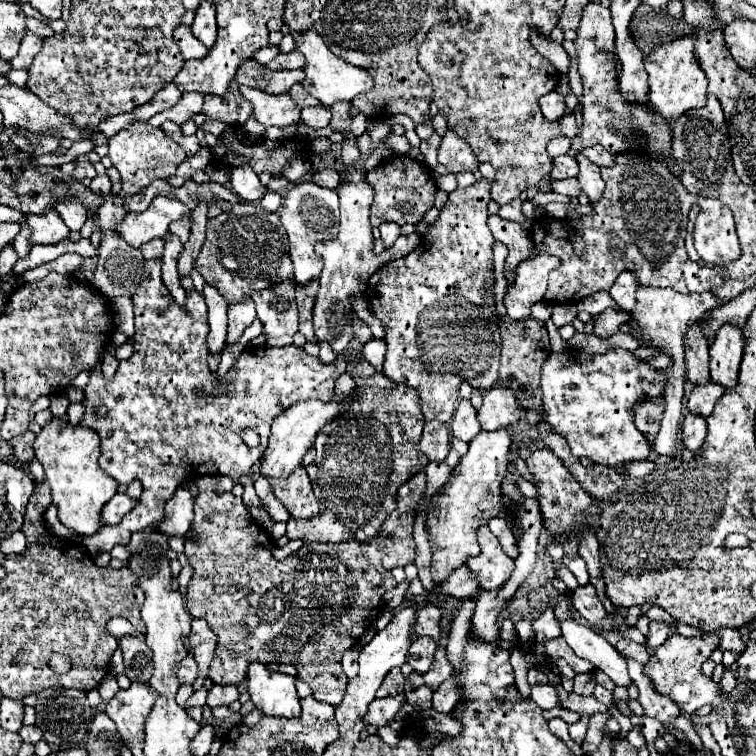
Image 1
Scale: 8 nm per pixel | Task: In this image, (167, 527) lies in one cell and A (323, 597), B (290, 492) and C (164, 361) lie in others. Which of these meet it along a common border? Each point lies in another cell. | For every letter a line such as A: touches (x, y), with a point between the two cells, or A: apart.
A: touches (192, 517)
B: apart
C: touches (170, 498)

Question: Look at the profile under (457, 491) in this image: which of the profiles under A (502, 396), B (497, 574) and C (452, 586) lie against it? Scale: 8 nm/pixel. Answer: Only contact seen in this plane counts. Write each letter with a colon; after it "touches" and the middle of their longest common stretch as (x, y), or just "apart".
A: touches (493, 431)
B: touches (476, 538)
C: touches (450, 575)

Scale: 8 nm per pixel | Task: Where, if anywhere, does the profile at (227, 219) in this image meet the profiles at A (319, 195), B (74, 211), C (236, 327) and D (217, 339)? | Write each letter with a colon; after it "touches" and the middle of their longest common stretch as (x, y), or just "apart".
A: touches (287, 245)
B: apart
C: touches (239, 301)
D: touches (219, 292)

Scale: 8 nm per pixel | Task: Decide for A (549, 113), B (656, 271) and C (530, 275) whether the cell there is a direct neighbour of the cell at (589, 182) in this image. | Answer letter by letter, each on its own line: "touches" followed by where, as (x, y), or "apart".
A: apart
B: touches (604, 184)
C: apart

